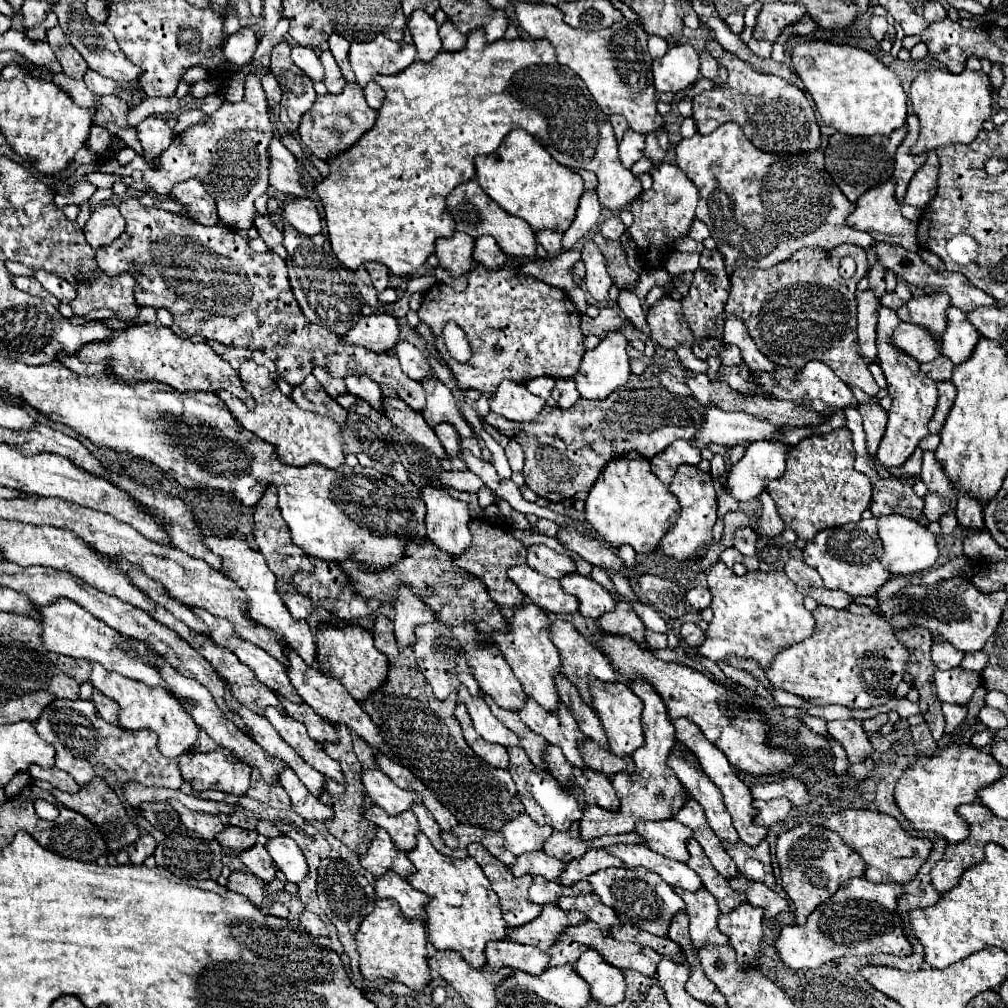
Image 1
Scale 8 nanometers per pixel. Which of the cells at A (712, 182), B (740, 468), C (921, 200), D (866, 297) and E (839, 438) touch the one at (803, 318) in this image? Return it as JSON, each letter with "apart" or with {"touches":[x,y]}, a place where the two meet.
{"A":{"touches":[806,247]},"B":"apart","C":"apart","D":{"touches":[856,330]},"E":"apart"}

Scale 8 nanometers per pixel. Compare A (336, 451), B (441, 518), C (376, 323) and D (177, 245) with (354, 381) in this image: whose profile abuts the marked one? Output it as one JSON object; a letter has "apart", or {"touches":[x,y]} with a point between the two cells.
{"A":"apart","B":"apart","C":"apart","D":{"touches":[364,375]}}

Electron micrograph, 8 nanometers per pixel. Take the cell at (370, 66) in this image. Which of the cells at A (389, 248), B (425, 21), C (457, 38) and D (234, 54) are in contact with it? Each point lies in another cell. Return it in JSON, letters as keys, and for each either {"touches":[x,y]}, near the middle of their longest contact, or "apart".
{"A":{"touches":[389,75]},"B":{"touches":[416,50]},"C":"apart","D":"apart"}

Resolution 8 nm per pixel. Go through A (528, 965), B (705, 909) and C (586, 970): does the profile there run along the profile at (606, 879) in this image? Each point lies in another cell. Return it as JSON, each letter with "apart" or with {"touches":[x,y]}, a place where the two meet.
{"A":"apart","B":{"touches":[680,898]},"C":"apart"}

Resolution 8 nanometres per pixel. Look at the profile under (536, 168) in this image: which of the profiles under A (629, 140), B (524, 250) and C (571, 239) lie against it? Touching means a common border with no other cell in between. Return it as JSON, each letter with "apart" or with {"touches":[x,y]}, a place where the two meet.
{"A":"apart","B":{"touches":[502,207]},"C":{"touches":[575,212]}}

